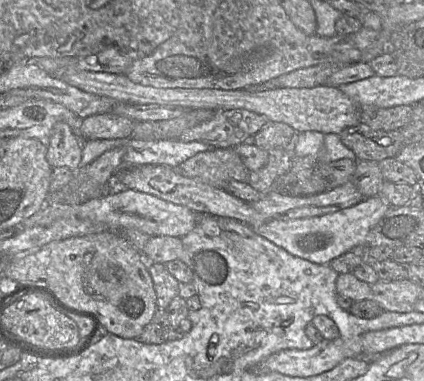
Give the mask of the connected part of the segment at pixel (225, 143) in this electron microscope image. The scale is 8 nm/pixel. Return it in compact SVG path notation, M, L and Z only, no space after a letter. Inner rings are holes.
M248 110L217 111L210 119L185 130L178 140L202 142L214 149L234 148L254 136L267 122L265 116Z

